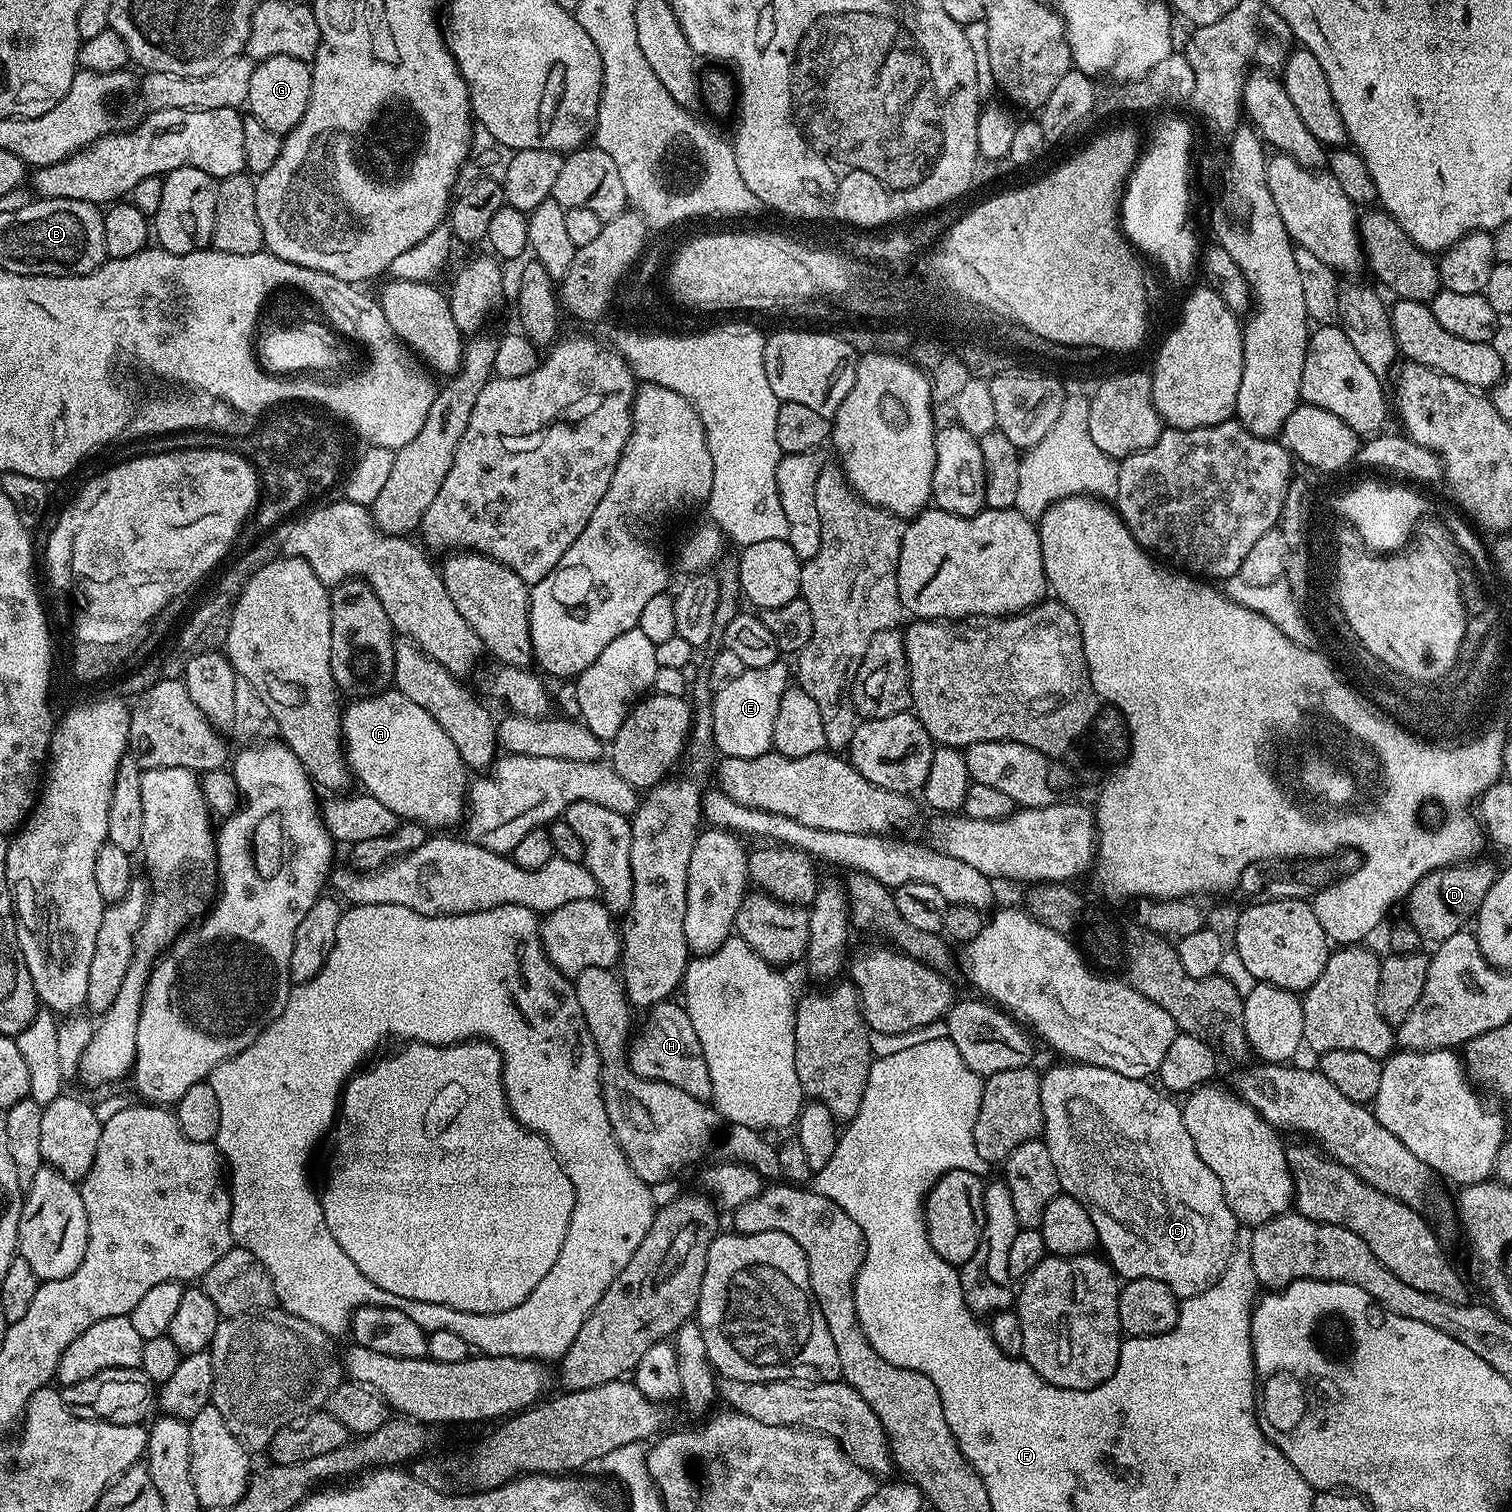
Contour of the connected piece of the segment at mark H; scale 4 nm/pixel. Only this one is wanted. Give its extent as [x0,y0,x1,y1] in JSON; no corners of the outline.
[626,999,711,1101]

